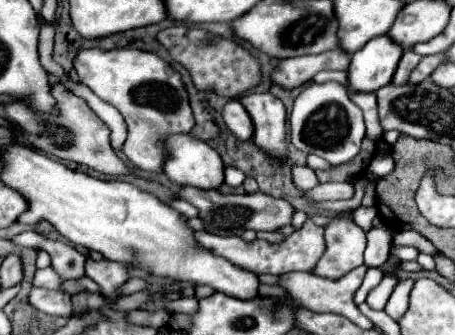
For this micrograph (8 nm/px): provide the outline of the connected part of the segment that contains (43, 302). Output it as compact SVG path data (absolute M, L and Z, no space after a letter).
M34 288L30 292L30 304L50 316L64 316L64 318L74 316L72 300L70 300L70 294L66 294L66 292L52 292L46 288Z

